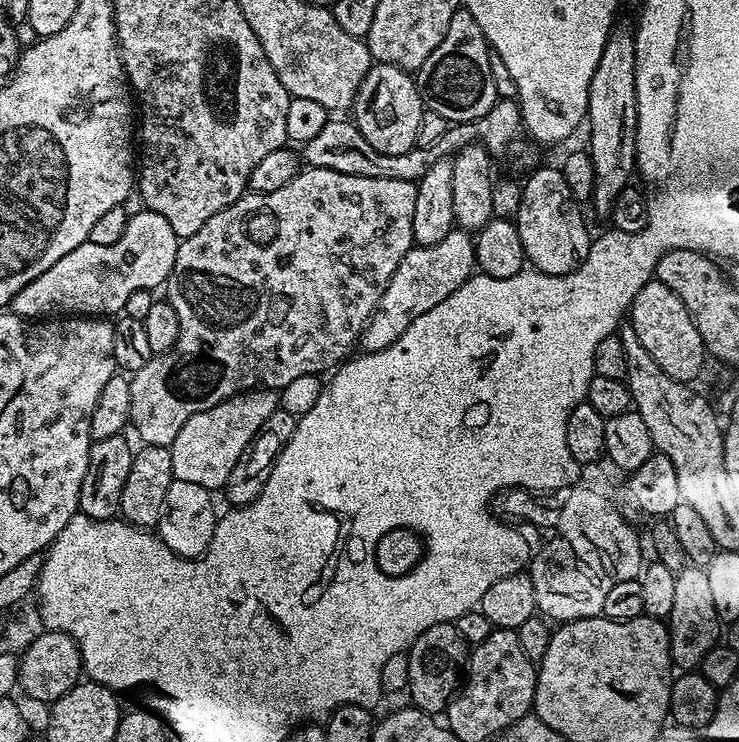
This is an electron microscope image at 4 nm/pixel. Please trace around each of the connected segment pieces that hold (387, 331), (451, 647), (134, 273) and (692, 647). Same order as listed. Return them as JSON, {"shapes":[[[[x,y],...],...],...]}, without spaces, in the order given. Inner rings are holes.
{"shapes":[[[[453,230],[442,238],[442,242],[433,244],[421,244],[413,246],[398,262],[398,270],[394,270],[394,278],[386,286],[378,306],[372,311],[372,317],[368,319],[368,325],[364,327],[363,334],[360,335],[358,348],[361,353],[377,352],[386,350],[390,342],[397,340],[426,310],[438,306],[438,302],[450,298],[462,282],[466,282],[474,275],[476,268],[476,246],[473,237],[463,230]]],[[[455,623],[435,624],[430,630],[418,634],[407,655],[409,680],[406,692],[412,695],[411,703],[429,714],[443,713],[462,680],[462,665],[466,660],[462,634],[458,634]]],[[[147,210],[134,214],[128,217],[126,222],[126,230],[122,230],[122,238],[118,238],[118,242],[110,242],[110,246],[98,246],[97,244],[83,243],[77,246],[74,250],[70,250],[70,254],[66,254],[66,258],[58,258],[58,262],[54,262],[54,266],[50,266],[50,270],[46,270],[46,274],[38,274],[38,278],[34,278],[34,282],[30,282],[24,289],[12,299],[10,305],[11,311],[17,316],[25,318],[56,318],[61,314],[91,314],[96,318],[111,317],[111,312],[115,314],[123,313],[126,306],[126,298],[130,298],[130,294],[134,294],[134,290],[156,290],[156,287],[163,285],[168,279],[168,275],[174,270],[174,258],[178,254],[178,246],[180,245],[181,237],[174,234],[170,222],[166,222],[166,218],[162,218],[162,214],[154,214]]],[[[689,566],[675,575],[674,602],[666,619],[670,642],[668,652],[677,669],[696,670],[699,669],[702,658],[721,639],[722,621],[718,618],[718,610],[714,610],[712,592],[703,567]]]]}

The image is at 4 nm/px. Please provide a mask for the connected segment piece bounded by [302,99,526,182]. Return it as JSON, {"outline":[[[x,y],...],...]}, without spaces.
{"outline":[[[497,99],[496,105],[483,116],[482,119],[471,124],[452,124],[434,142],[431,148],[414,147],[406,154],[382,154],[362,138],[355,123],[351,119],[336,120],[330,118],[314,138],[310,138],[303,145],[302,160],[310,168],[329,168],[338,170],[342,174],[354,174],[366,178],[398,178],[402,182],[419,182],[422,174],[426,174],[430,161],[442,160],[465,148],[466,145],[479,141],[484,149],[493,158],[508,156],[511,152],[520,152],[524,148],[526,133],[524,131],[524,119],[520,117],[520,105],[515,99]]]}

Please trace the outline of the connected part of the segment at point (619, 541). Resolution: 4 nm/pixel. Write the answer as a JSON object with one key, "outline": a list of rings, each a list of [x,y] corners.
{"outline":[[[576,486],[560,508],[561,517],[554,529],[556,537],[530,560],[539,615],[552,622],[601,615],[606,606],[606,593],[618,582],[640,576],[640,540],[627,518],[592,488]]]}

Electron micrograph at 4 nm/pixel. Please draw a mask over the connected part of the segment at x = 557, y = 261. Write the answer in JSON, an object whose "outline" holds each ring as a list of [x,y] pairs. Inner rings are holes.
{"outline":[[[553,166],[553,168],[540,168],[537,172],[532,172],[528,176],[528,185],[525,183],[520,189],[520,209],[518,214],[514,217],[514,223],[516,228],[520,231],[520,237],[522,238],[522,250],[524,251],[527,263],[534,266],[535,271],[545,272],[546,274],[554,274],[559,276],[561,272],[573,272],[576,269],[577,264],[588,255],[588,247],[592,245],[593,237],[587,236],[584,233],[584,216],[579,212],[578,201],[576,201],[571,194],[568,193],[568,187],[566,186],[566,178],[560,174],[559,167]]]}

